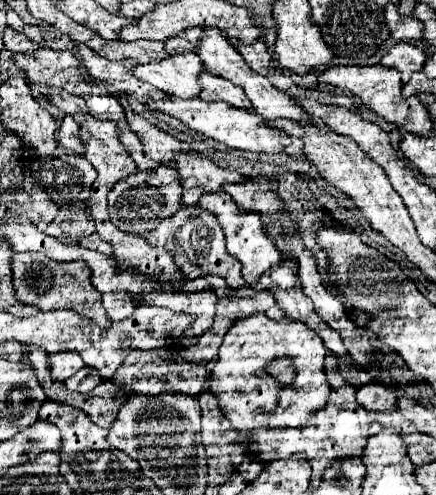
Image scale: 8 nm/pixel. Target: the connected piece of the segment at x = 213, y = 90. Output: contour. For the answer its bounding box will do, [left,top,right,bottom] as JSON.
[201,72,251,108]

